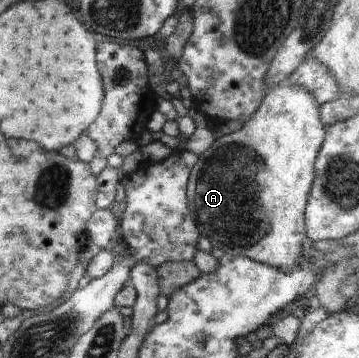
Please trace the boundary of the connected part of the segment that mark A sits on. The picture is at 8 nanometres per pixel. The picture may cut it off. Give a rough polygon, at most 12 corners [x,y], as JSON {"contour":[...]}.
{"contour":[[281,83],[190,171],[189,211],[231,256],[289,273],[325,139]]}

